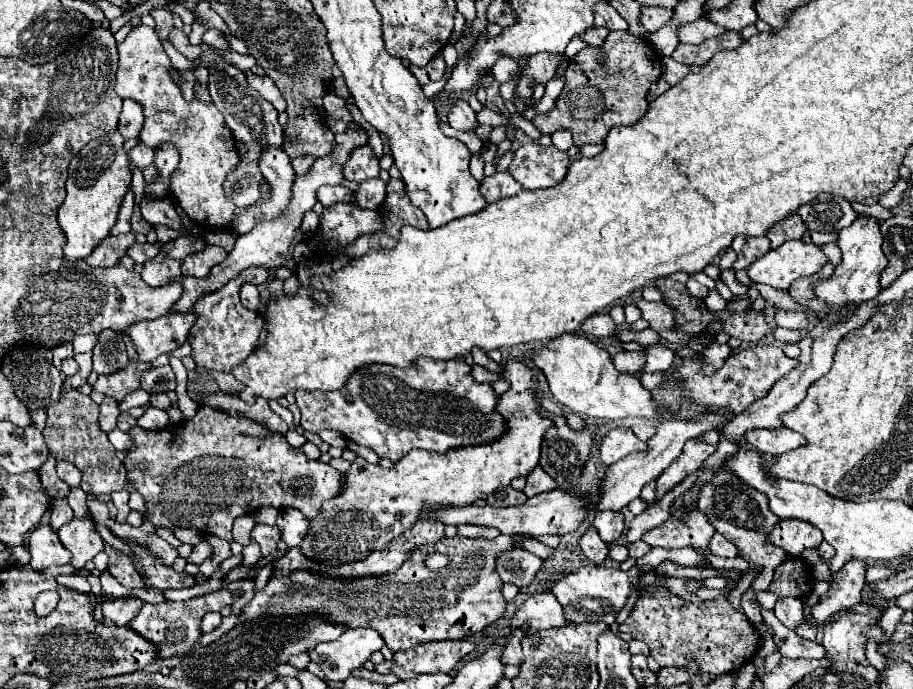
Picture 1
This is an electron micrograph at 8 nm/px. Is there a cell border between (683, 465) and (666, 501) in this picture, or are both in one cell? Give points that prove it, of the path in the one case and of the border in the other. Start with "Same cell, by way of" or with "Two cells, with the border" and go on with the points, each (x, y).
Two cells, with the border (657, 499), (661, 498), (663, 495), (668, 494), (670, 490), (673, 490), (673, 487), (680, 485), (682, 482), (684, 482), (686, 478), (693, 476)

